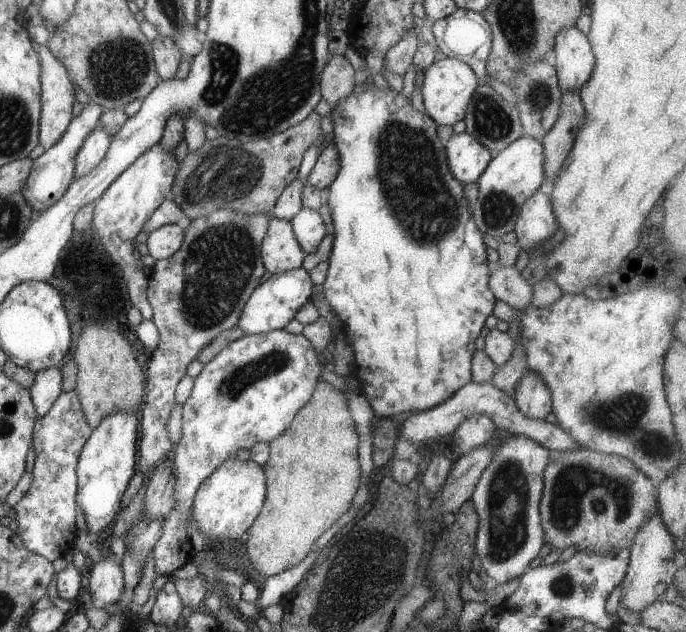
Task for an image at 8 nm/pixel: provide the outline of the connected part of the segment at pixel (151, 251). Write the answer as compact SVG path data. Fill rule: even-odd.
M176 223L165 224L152 230L143 237L148 248L148 255L155 261L169 258L181 246L183 234L184 230Z

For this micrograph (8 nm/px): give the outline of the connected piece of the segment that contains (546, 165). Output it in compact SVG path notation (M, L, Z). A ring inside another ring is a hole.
M565 92L561 95L559 116L549 132L542 136L543 145L543 182L539 185L540 193L549 194L551 184L555 180L555 172L559 170L569 144L581 124L583 108L578 92Z

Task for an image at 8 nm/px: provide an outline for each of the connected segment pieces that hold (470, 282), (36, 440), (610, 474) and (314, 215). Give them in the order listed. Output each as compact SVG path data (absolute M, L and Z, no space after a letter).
M362 78L356 79L353 90L351 90L351 92L345 96L345 98L337 101L332 107L332 110L331 122L333 122L333 128L331 135L329 136L329 141L335 146L337 156L339 156L339 172L337 172L335 180L333 180L333 182L331 182L331 184L329 184L329 186L324 190L324 200L327 204L327 208L329 208L329 212L331 212L333 244L331 247L331 252L329 253L329 258L326 260L328 262L328 267L326 268L324 281L321 283L321 290L333 313L337 315L340 320L344 340L347 342L347 344L349 344L353 354L352 374L354 378L359 378L359 382L361 382L361 388L359 388L359 391L367 399L371 410L374 412L374 416L391 417L394 414L401 414L401 412L423 412L433 408L434 406L443 404L443 402L449 398L449 396L455 394L459 388L463 388L463 386L470 381L471 356L473 356L473 352L475 352L473 342L475 341L475 338L479 336L479 332L481 328L483 328L485 318L492 314L493 304L495 304L496 301L495 296L493 296L493 293L488 286L490 265L487 262L487 254L485 260L485 242L477 240L471 249L465 245L465 240L463 240L463 232L465 232L465 224L467 224L467 222L469 222L469 218L472 217L471 207L469 202L466 200L466 196L464 195L463 186L459 184L459 182L457 182L457 180L455 180L453 175L450 173L448 164L446 162L446 152L444 150L444 146L441 145L441 142L437 137L437 124L429 115L427 115L425 112L421 113L415 110L415 108L411 106L411 103L407 102L407 98L405 98L401 92L395 92L395 90L391 87L375 86L373 81L365 82Z
M61 391L49 410L36 417L32 428L34 464L27 492L14 506L18 535L29 552L53 562L72 551L77 528L76 466L83 444L90 435L89 428L75 391Z
M575 448L563 452L549 451L548 458L549 462L543 469L542 495L539 501L543 544L547 543L551 550L562 551L573 546L575 552L597 554L597 556L613 554L619 548L630 548L641 524L645 524L649 516L653 516L653 512L656 511L657 489L651 480L629 460L613 454Z
M301 207L290 220L293 234L304 254L313 254L326 234L321 215L314 210Z

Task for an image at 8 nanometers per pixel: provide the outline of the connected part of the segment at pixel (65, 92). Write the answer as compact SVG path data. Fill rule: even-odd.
M45 45L38 47L37 54L40 64L40 118L37 138L38 145L43 150L47 150L63 136L63 132L71 120L71 106L75 90L71 85L69 73L63 68L63 64L47 50Z

